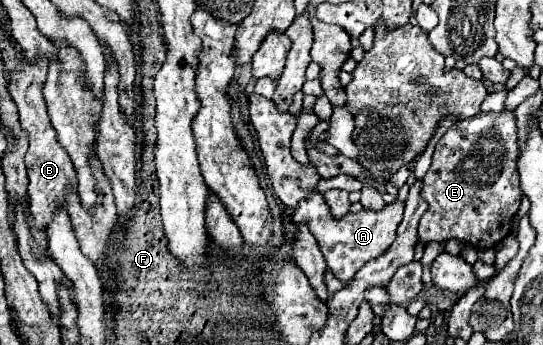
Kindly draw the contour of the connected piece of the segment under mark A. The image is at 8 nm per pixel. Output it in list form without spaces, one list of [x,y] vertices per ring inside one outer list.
[[[315,192],[302,199],[294,210],[293,221],[295,223],[306,224],[317,242],[319,248],[325,256],[327,268],[341,280],[349,282],[359,268],[363,268],[369,260],[385,254],[389,250],[389,244],[393,244],[397,226],[403,218],[403,202],[391,202],[383,210],[373,212],[373,210],[359,210],[355,214],[345,214],[343,218],[333,218],[329,212],[329,206],[325,204],[323,196]]]

